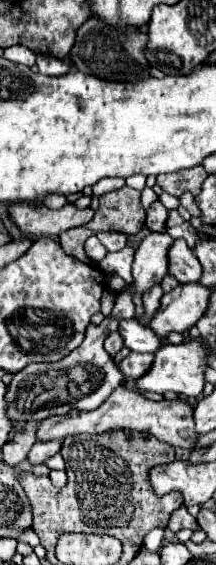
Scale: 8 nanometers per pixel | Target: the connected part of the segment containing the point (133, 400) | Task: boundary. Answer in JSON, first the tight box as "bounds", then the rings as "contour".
{"bounds":[37,385,199,451],"contour":[[[119,385],[93,411],[73,409],[67,415],[45,419],[37,429],[37,439],[47,439],[47,441],[49,439],[65,439],[67,435],[73,435],[73,433],[105,433],[109,429],[125,429],[125,427],[153,433],[161,441],[165,441],[173,447],[189,449],[189,451],[193,451],[193,447],[197,445],[197,439],[199,439],[199,433],[195,431],[195,423],[193,423],[193,405],[189,401],[185,401],[181,397],[175,401],[167,401],[167,399],[149,401],[133,391],[127,391],[123,385]]]}

